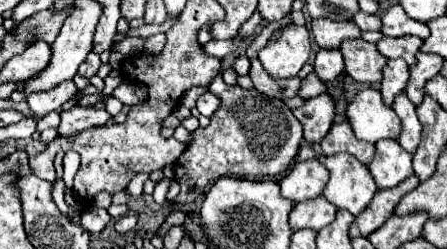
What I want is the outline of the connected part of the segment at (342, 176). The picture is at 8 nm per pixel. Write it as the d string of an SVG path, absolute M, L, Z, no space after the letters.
M337 153L333 157L319 159L331 173L323 197L337 209L345 209L351 215L359 215L373 195L377 193L375 181L365 165L361 165L349 153Z

